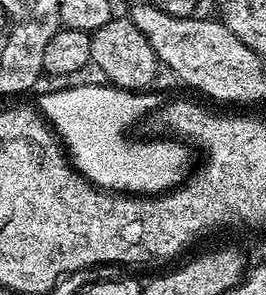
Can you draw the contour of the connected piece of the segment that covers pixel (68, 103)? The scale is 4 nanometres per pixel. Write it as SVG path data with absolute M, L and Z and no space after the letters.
M101 83L54 90L42 95L36 104L61 140L71 165L97 189L109 192L155 196L179 187L191 171L189 147L174 138L136 140L129 135L138 120L163 106L163 97Z

